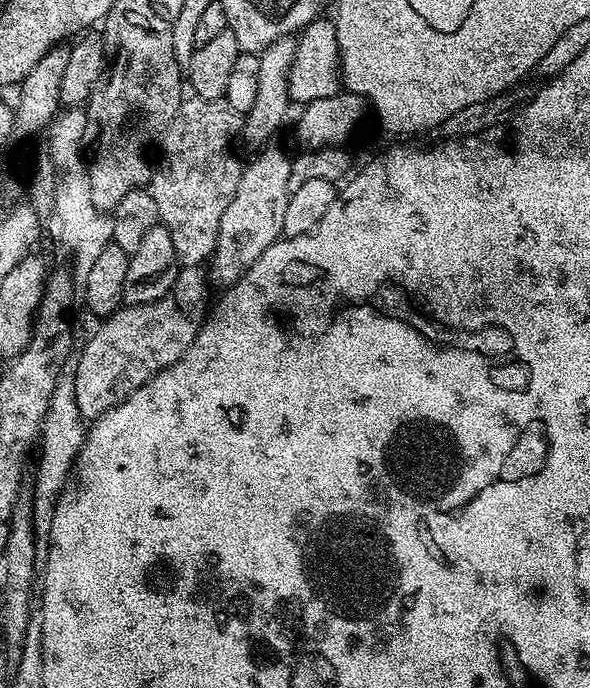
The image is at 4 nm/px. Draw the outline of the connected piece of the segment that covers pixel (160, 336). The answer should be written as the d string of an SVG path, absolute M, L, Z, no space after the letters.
M184 266L177 271L174 286L166 294L162 294L158 302L121 306L112 315L99 321L96 333L85 342L84 349L80 352L80 361L74 367L76 401L85 421L91 422L102 413L109 412L126 400L131 392L138 390L147 380L154 378L162 369L169 368L174 362L178 362L178 358L182 358L182 354L186 354L209 311L208 288L210 289L210 280L203 267Z

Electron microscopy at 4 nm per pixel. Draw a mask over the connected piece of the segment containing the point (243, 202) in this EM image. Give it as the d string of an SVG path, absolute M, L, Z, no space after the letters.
M265 146L255 153L249 164L245 163L240 170L240 181L234 198L230 198L230 206L226 206L226 214L222 214L222 226L218 230L216 248L212 251L210 280L213 285L227 286L236 280L275 240L284 236L282 217L286 215L288 205L288 186L292 160L280 148Z

